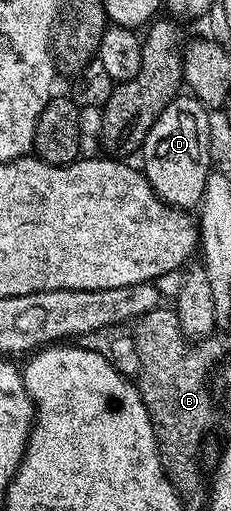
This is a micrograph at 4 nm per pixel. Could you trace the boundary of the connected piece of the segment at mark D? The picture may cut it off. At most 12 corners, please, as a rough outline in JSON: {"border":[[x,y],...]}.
{"border":[[179,95],[152,123],[140,168],[163,205],[204,195],[211,110]]}

